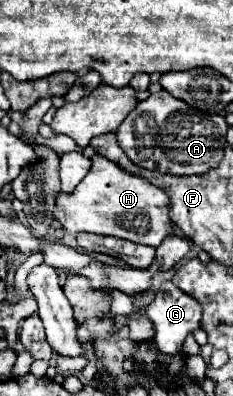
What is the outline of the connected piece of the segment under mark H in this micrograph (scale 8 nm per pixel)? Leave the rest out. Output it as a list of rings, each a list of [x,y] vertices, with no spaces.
[[[97,154],[89,174],[79,182],[73,194],[59,194],[55,220],[69,232],[91,232],[115,236],[137,244],[157,248],[163,238],[173,236],[173,222],[169,218],[169,196],[141,176],[127,174],[109,158]]]

